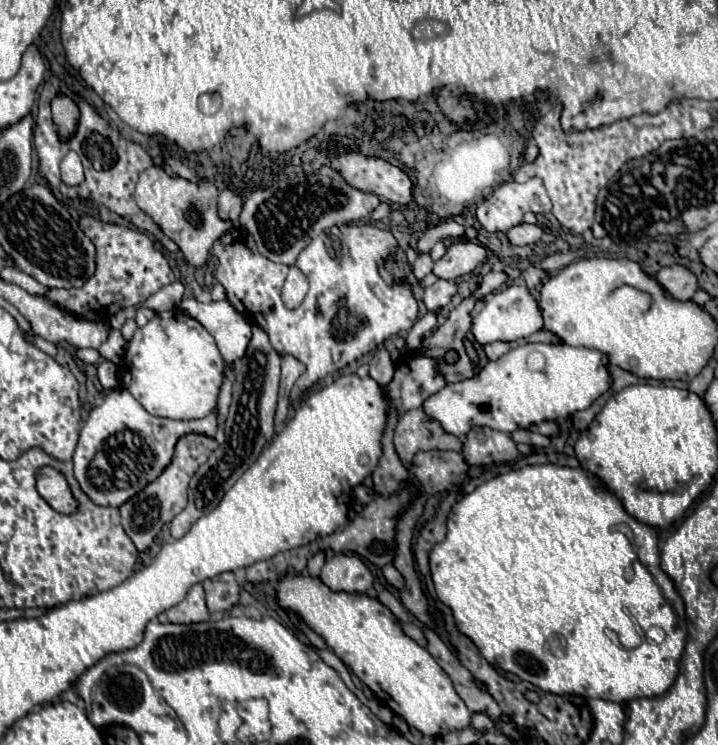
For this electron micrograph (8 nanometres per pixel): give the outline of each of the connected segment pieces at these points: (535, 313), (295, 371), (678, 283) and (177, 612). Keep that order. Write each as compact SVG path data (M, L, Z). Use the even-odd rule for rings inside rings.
M517 284L507 286L505 290L499 290L489 300L485 300L485 308L473 318L473 326L471 326L473 336L481 346L497 340L503 342L521 340L531 336L533 332L539 332L541 328L543 328L543 316L541 316L539 302L529 292L527 286L517 286Z
M285 354L281 358L281 390L279 390L279 400L283 400L281 402L283 406L289 406L289 392L293 388L295 380L303 374L303 370L305 370L305 366L297 358L293 358L289 354Z
M681 264L661 268L655 278L677 300L691 300L699 288L695 274Z
M195 584L187 596L169 608L167 620L173 624L193 624L193 622L207 622L209 620L209 610L205 606L205 596L203 596L203 586Z

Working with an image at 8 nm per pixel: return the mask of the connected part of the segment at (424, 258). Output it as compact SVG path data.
M417 252L417 260L413 262L413 274L421 280L425 274L429 274L433 268L433 260L427 252Z

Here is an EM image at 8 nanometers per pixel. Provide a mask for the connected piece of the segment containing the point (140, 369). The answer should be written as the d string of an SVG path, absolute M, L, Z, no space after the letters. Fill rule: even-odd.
M181 310L157 312L143 328L137 328L125 354L125 388L153 414L171 420L205 418L217 406L225 362L213 336Z

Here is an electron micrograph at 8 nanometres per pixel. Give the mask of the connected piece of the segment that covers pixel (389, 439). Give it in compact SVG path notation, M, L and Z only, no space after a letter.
M391 410L389 420L387 420L387 428L385 428L385 436L383 436L383 456L379 460L379 466L373 472L373 486L375 492L379 492L381 496L389 496L393 494L401 482L409 480L409 470L401 464L395 448L393 448L393 428L397 424L397 412Z

